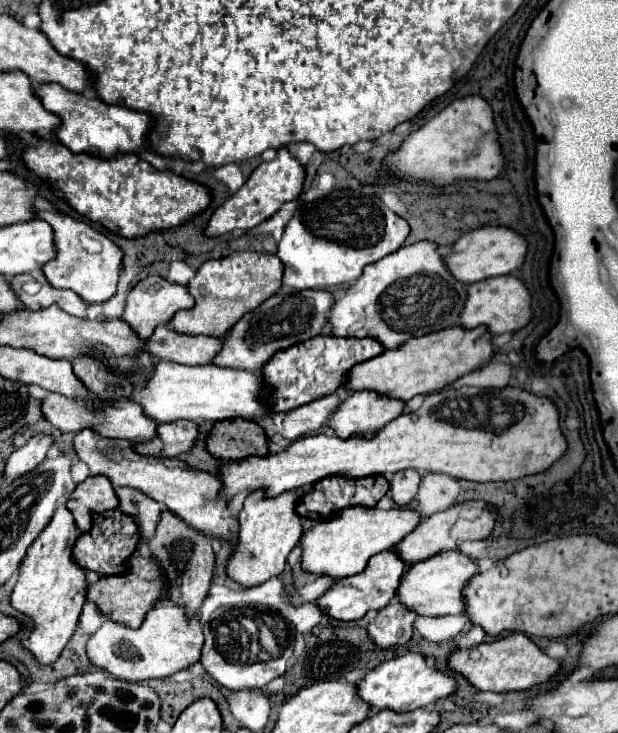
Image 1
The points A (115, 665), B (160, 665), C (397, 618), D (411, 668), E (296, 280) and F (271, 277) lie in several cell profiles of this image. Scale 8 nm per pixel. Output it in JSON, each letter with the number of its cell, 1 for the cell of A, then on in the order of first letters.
{"A":1,"B":1,"C":2,"D":3,"E":4,"F":5}

